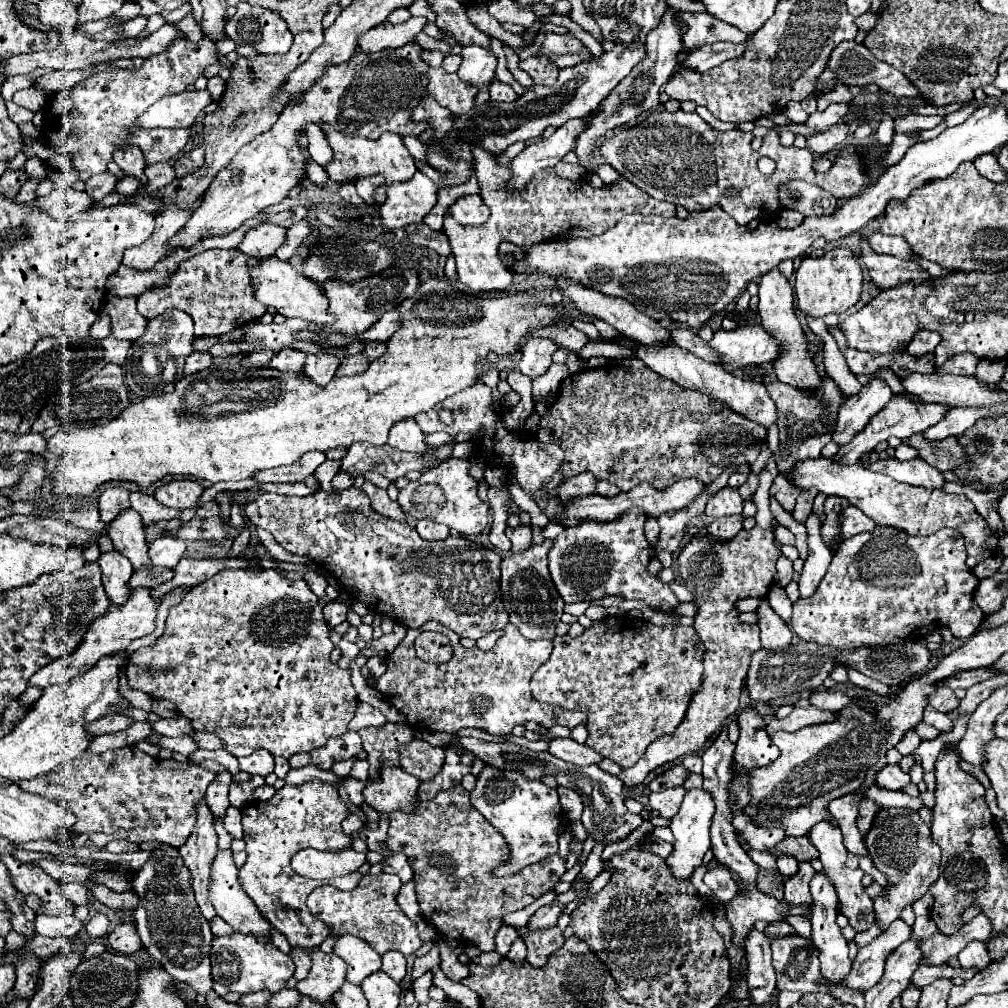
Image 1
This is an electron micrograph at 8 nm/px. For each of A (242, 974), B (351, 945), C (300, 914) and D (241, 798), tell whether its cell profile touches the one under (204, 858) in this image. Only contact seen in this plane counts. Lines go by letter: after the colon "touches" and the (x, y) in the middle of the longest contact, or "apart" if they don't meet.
A: apart
B: apart
C: apart
D: apart

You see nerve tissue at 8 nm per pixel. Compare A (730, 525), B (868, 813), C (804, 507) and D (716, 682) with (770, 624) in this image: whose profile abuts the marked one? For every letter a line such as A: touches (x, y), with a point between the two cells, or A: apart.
A: apart
B: apart
C: apart
D: touches (760, 635)

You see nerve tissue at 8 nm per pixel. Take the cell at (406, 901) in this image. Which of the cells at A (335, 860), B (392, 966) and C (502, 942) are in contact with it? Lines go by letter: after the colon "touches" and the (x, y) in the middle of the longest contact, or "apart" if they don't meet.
A: apart
B: apart
C: apart

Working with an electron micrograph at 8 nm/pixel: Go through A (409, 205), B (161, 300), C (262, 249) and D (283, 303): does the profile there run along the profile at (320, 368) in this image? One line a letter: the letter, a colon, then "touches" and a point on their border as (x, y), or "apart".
A: apart
B: apart
C: apart
D: apart

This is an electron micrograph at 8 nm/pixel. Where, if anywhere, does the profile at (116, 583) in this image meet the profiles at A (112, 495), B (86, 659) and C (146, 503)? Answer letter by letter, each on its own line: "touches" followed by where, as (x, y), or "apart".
A: apart
B: touches (122, 603)
C: apart

